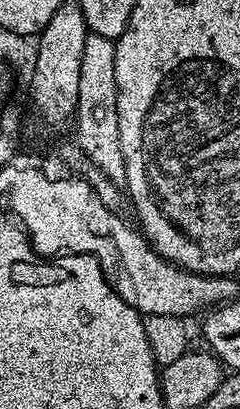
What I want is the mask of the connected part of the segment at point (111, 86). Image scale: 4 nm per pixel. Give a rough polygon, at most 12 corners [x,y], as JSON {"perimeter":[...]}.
{"perimeter":[[89,34],[74,141],[118,188],[116,44]]}

